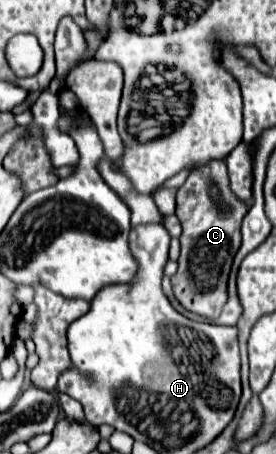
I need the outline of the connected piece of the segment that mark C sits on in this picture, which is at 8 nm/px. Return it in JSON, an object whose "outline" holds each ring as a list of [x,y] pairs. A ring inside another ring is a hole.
{"outline":[[[209,161],[207,165],[201,165],[193,169],[183,183],[183,187],[177,191],[177,213],[179,221],[183,225],[181,233],[181,257],[179,257],[179,269],[171,277],[173,293],[179,299],[179,303],[197,315],[203,315],[207,319],[215,319],[221,313],[221,307],[227,299],[227,277],[233,263],[233,257],[241,245],[241,219],[247,213],[245,203],[237,203],[233,195],[229,195],[227,187],[227,167],[225,161]],[[215,185],[219,189],[221,201],[231,207],[229,211],[219,211],[215,199],[209,195],[209,187]],[[183,261],[187,263],[187,269],[191,271],[193,279],[189,275],[183,275]]]}

